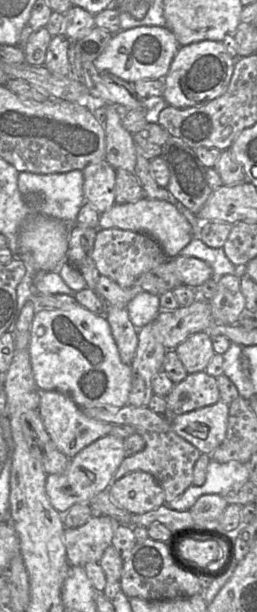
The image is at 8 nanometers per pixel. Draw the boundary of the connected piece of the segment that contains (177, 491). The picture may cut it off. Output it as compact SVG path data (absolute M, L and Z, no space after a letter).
M130 404L121 407L116 413L111 413L103 407L81 407L81 409L90 418L112 424L132 425L136 433L145 440L145 447L141 451L124 458L114 473L112 482L132 471L148 472L164 489L165 503L170 503L193 485L194 465L202 453L173 430L168 417L152 411L148 406L137 407Z

